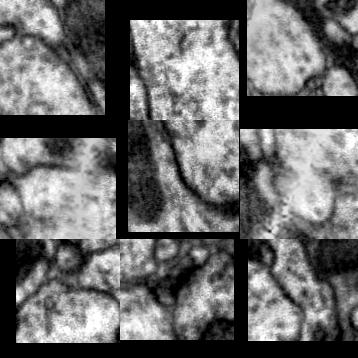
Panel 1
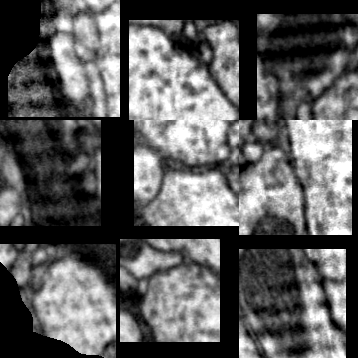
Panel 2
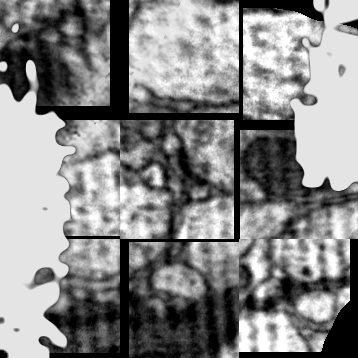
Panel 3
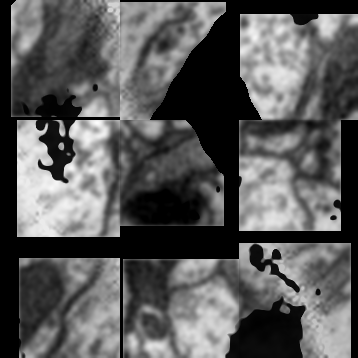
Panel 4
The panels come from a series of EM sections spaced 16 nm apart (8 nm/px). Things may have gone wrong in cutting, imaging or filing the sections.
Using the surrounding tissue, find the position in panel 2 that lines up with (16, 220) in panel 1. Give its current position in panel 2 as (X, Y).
(93, 55)

